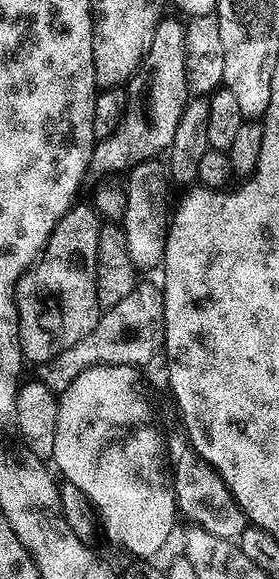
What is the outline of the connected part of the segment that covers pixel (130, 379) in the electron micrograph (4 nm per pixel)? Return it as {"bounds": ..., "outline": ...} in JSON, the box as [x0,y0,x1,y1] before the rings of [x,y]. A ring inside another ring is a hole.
{"bounds":[51,365,178,561],"outline":[[[94,365],[58,395],[58,429],[54,433],[54,453],[51,462],[55,470],[64,474],[69,483],[78,485],[88,499],[95,518],[104,526],[104,535],[116,547],[136,555],[137,560],[148,561],[168,543],[176,527],[178,512],[176,494],[172,492],[169,472],[166,470],[166,435],[156,424],[156,411],[148,400],[141,368],[126,365]]]}

